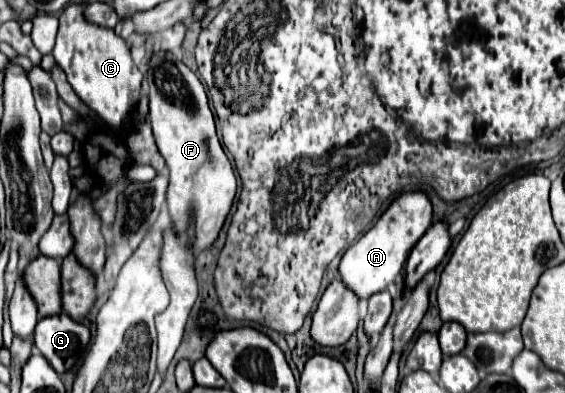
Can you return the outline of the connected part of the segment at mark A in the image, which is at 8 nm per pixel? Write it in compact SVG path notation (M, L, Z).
M423 192L401 194L395 204L377 220L377 224L363 234L341 258L339 276L345 288L349 288L359 300L369 300L373 294L391 288L401 276L405 258L415 242L431 226L431 204Z

